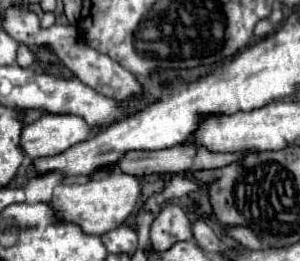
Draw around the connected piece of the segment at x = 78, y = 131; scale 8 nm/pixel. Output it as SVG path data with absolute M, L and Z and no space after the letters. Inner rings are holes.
M43 115L31 125L23 127L19 147L35 161L47 155L59 155L69 147L85 141L91 127L77 115Z

